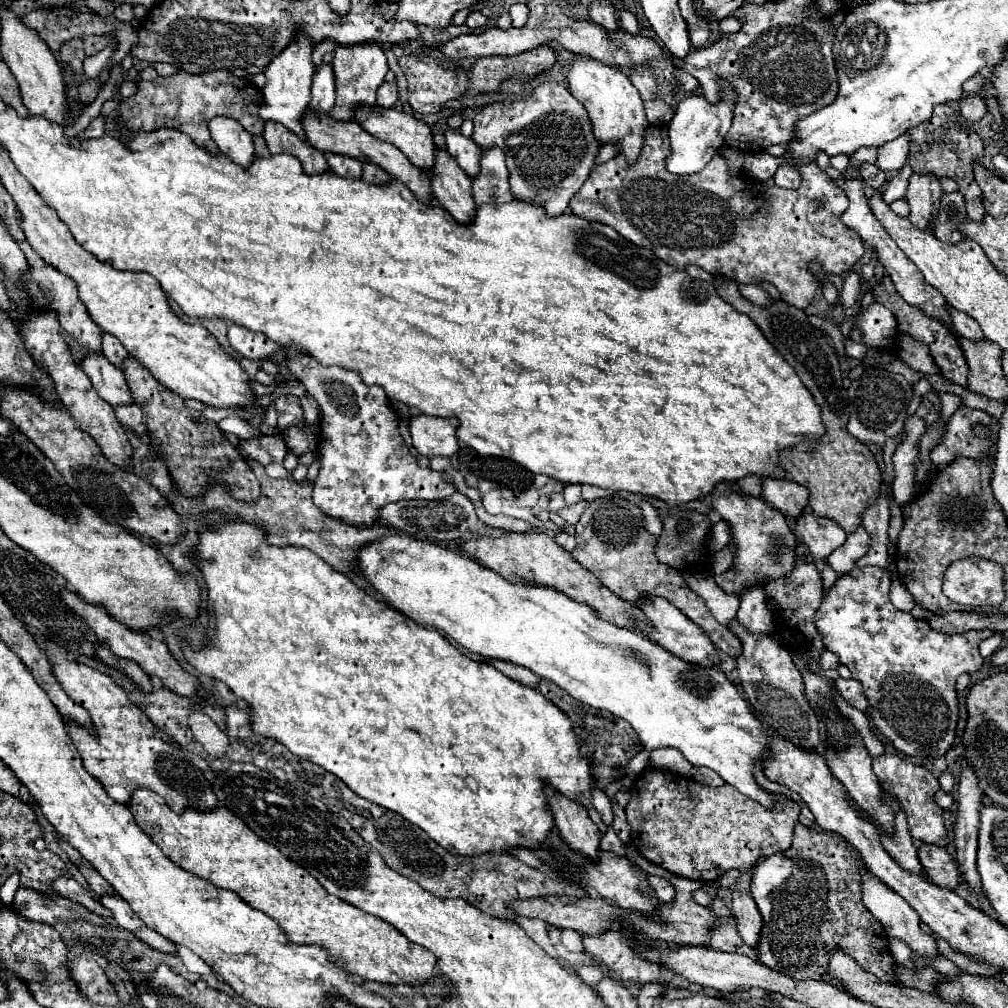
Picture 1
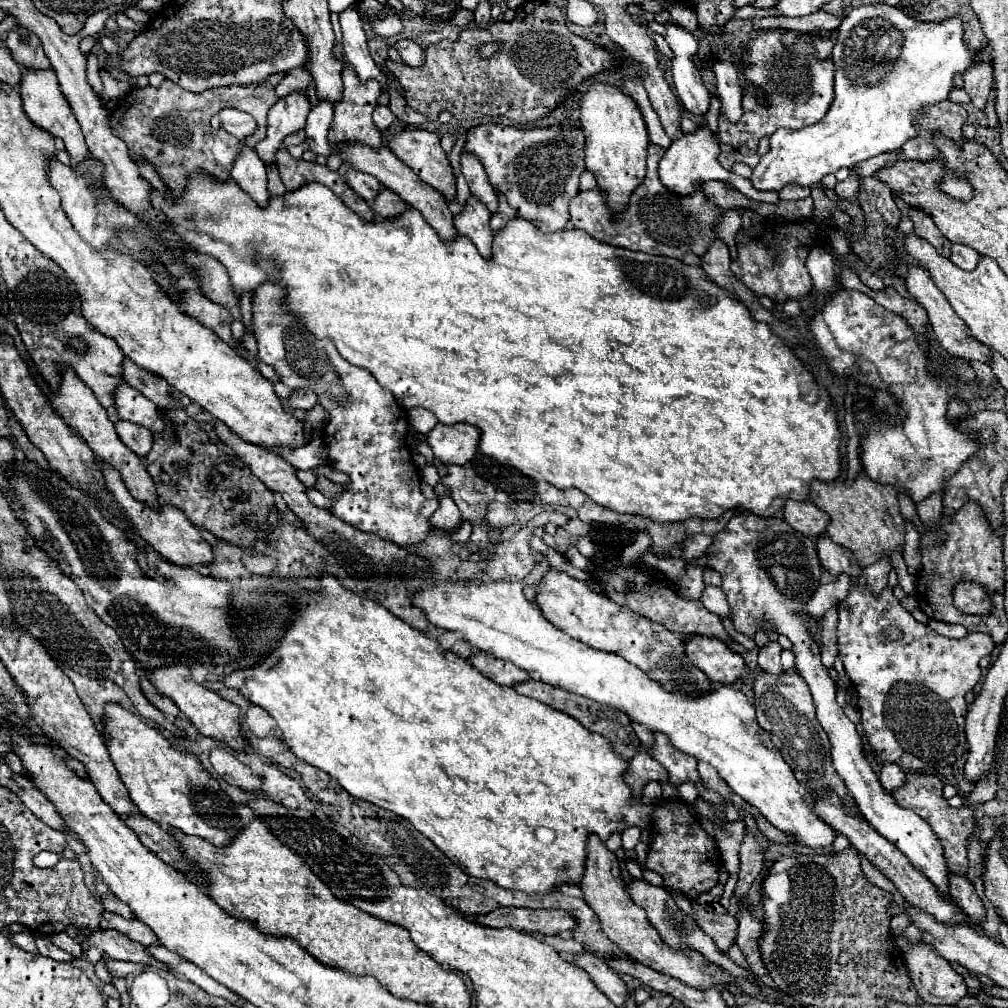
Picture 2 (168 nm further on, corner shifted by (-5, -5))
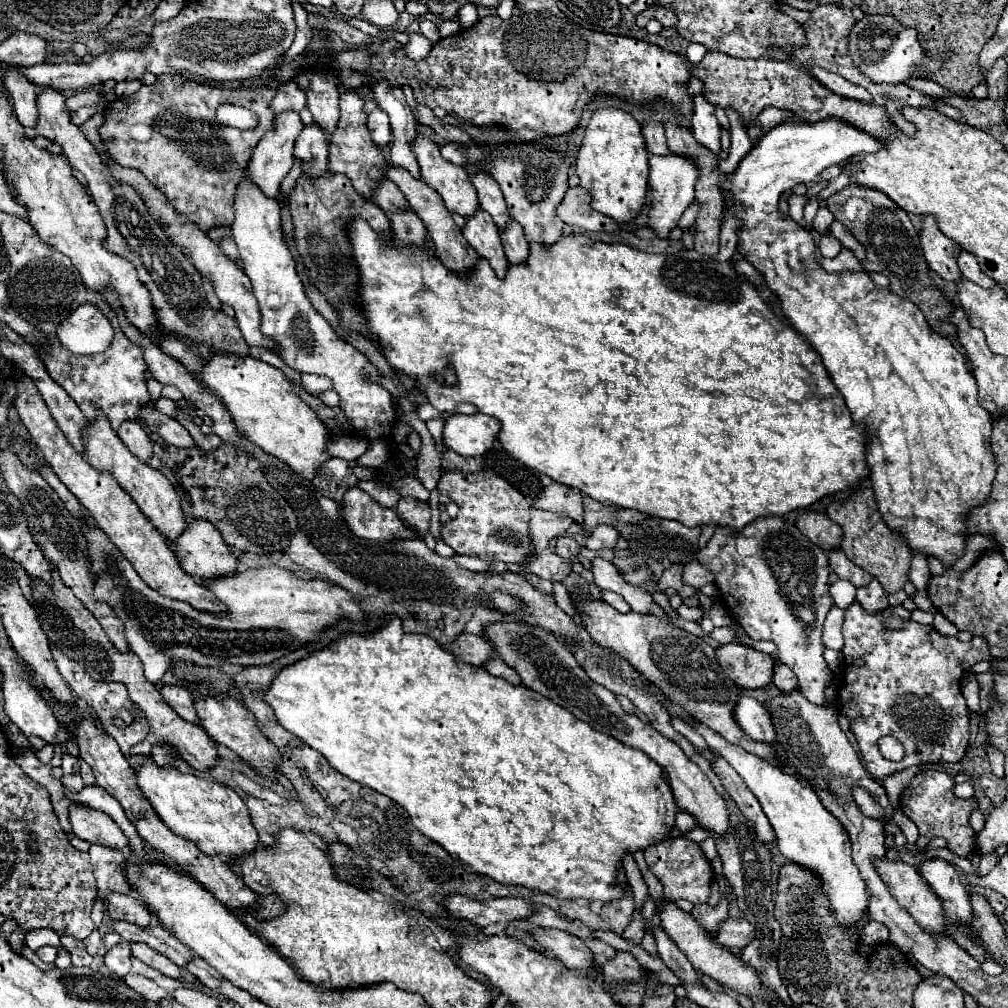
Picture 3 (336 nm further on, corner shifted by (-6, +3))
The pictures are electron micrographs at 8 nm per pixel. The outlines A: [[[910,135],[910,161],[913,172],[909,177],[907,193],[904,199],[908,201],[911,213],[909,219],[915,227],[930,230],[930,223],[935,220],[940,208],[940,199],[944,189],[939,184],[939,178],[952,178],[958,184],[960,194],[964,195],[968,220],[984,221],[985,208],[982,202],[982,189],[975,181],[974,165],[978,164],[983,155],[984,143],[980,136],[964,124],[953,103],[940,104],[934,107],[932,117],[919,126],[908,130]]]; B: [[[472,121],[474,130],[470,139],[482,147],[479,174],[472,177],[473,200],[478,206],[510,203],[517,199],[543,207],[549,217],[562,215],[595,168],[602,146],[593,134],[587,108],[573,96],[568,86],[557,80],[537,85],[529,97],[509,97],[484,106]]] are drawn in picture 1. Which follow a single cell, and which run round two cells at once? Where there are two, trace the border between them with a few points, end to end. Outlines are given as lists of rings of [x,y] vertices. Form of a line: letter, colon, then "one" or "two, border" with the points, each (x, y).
A: two, border (913, 172), (931, 173), (938, 178)
B: two, border (482, 150), (495, 145), (503, 151), (508, 170), (510, 190), (515, 198)

